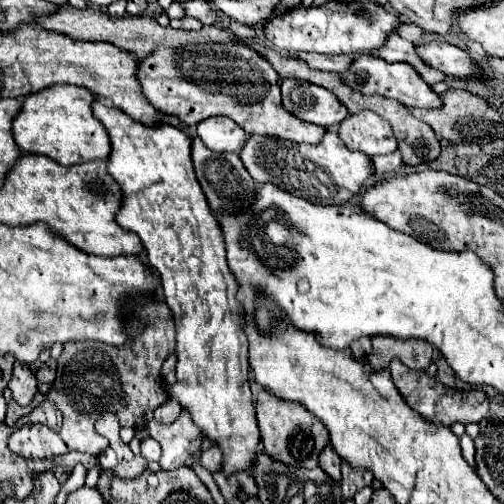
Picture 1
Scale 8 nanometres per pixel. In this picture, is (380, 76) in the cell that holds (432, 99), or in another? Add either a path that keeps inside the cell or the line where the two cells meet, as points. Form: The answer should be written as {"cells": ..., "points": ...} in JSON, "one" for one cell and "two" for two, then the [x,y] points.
{"cells":"one","points":[[407,87]]}

